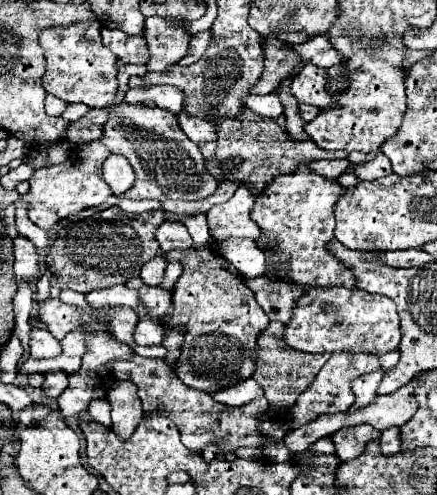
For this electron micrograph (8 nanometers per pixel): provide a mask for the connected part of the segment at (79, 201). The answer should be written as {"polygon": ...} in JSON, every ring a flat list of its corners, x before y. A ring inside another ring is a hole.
{"polygon":[[82,143,74,147,66,159,66,163,56,165,56,167,42,167,34,171,34,177,30,179,30,191,22,195,28,205,30,205,30,219,42,227,42,229,52,229,56,223,60,223,64,217,70,217,82,209,102,205,112,197,112,189,106,185,102,177,102,165,110,151,100,143]]}

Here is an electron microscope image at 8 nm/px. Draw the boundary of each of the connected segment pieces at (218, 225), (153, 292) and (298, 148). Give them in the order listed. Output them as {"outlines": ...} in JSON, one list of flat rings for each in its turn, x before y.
{"outlines":[[[236,189,230,201,222,205,214,205,208,211,208,229,216,241,224,241,228,237,242,237,262,241,266,233,254,225,250,217,250,209,254,207,254,195,248,189]],[[142,285,138,289,140,293,140,299,142,303,148,307,150,315,158,321,162,321,164,315,170,313,170,307,172,307,172,301,170,301,170,291,162,289,162,287,148,287,148,285]],[[218,119,216,121,218,133,218,153,212,163,206,163,206,169,218,175,218,181,246,181,252,183,258,191,266,189,270,181,278,175,294,173,300,165,310,163,314,159,344,159,344,151,324,151,314,141,292,141,290,135,272,119,264,121,246,121,246,119]]]}

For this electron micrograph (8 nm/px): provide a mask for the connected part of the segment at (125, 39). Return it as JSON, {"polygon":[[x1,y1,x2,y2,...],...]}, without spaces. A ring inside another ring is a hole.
{"polygon":[[102,27,104,45,120,57,122,63,138,63,144,65,148,61,148,47,142,35,126,35,118,29]]}

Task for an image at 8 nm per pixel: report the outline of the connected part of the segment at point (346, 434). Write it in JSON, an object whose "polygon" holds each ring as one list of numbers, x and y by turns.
{"polygon":[[357,425,340,429,332,435,332,441,336,449,336,455,341,461,350,461,360,456,369,441,378,439,381,432,371,425]]}

